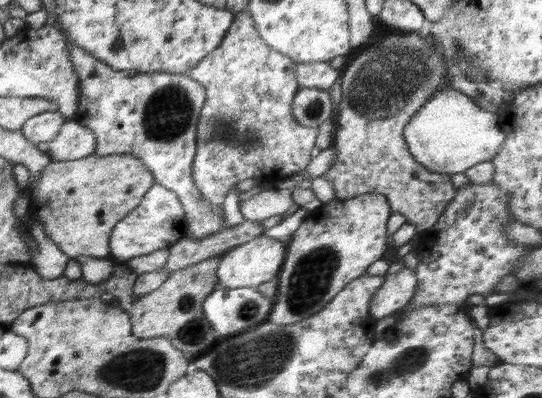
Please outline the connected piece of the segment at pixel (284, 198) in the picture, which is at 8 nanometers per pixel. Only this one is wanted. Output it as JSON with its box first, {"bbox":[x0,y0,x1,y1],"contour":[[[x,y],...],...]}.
{"bbox":[239,189,294,221],"contour":[[[267,189],[247,198],[239,204],[243,219],[262,221],[273,215],[280,215],[294,207],[290,189]]]}

